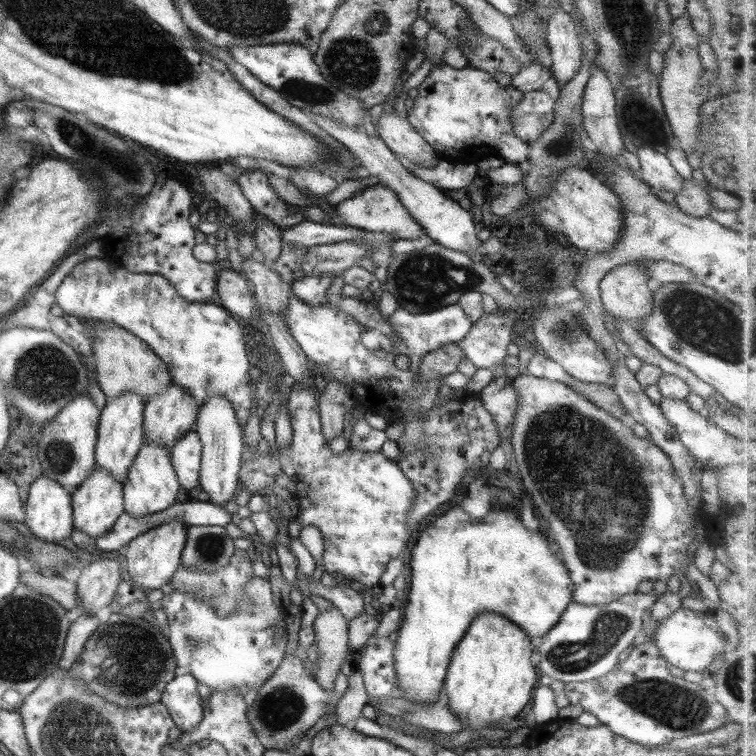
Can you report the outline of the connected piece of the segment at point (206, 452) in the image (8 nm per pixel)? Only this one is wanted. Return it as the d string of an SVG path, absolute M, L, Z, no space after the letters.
M218 395L208 397L199 408L193 426L202 447L198 482L202 490L207 493L207 502L219 507L228 502L227 500L235 492L242 452L245 450L242 426L236 420L235 414L226 400Z

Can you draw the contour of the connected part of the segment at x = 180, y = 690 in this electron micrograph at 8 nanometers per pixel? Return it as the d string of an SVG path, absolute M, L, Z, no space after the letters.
M188 673L175 675L163 689L160 703L181 733L193 730L201 720L202 700L195 687L196 680Z

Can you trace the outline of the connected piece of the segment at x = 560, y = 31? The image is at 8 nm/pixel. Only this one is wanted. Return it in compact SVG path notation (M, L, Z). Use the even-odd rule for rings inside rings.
M559 6L547 18L546 45L550 51L550 74L559 88L581 68L583 51L575 22Z

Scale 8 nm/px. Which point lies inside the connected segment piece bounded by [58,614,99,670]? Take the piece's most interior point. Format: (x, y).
(80, 629)

